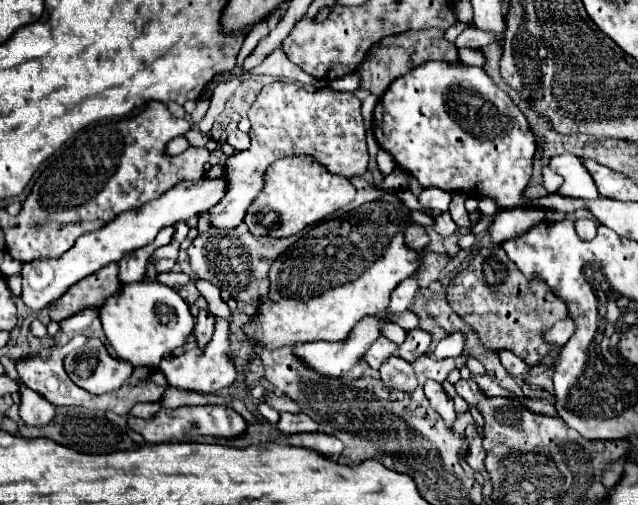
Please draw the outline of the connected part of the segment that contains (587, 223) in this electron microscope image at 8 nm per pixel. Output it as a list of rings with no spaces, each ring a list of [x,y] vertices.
[[[578,219],[574,221],[578,235],[596,235],[596,223],[592,219]]]

